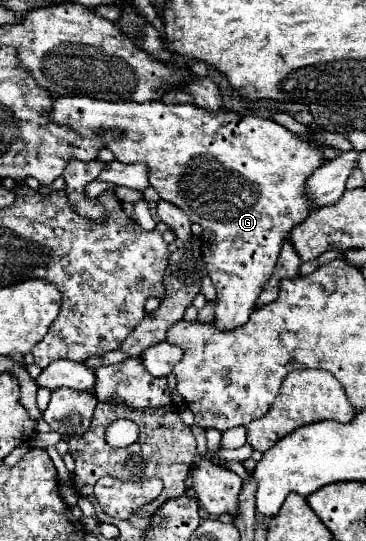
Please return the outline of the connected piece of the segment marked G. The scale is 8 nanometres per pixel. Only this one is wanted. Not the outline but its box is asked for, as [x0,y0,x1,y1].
[50,96,326,330]

